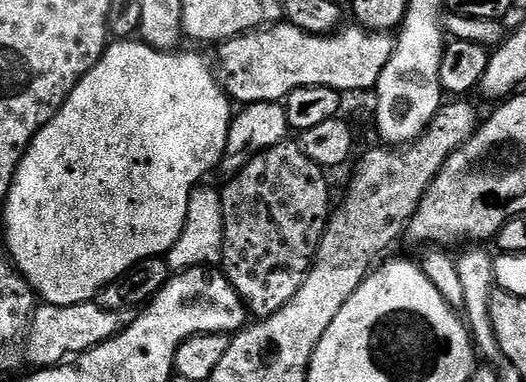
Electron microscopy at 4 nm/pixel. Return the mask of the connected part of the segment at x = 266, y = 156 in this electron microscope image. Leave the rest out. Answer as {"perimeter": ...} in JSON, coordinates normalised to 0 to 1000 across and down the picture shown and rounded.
{"perimeter":[[[544,364],[479,411],[452,453],[430,471],[435,476],[428,487],[418,487],[428,644],[420,649],[416,694],[483,832],[511,830],[549,791],[593,704],[595,670],[603,665],[629,555],[625,474],[618,463],[624,463],[620,445],[584,408],[563,366]]]}

